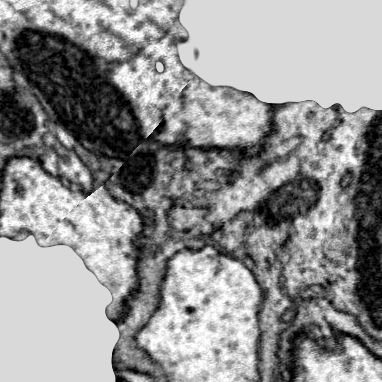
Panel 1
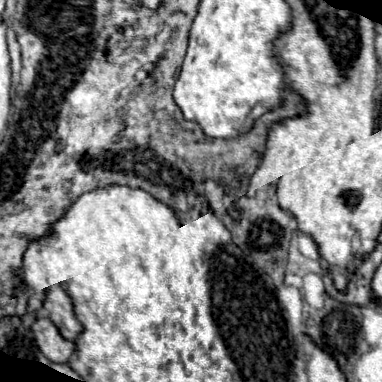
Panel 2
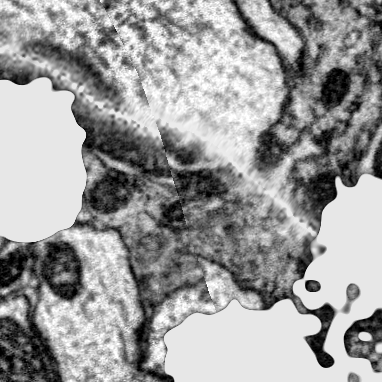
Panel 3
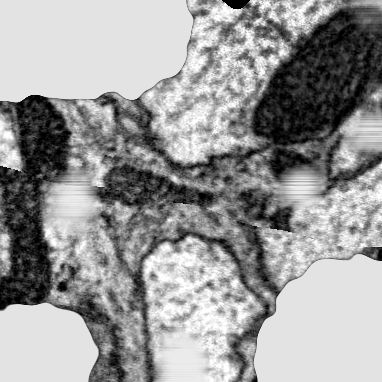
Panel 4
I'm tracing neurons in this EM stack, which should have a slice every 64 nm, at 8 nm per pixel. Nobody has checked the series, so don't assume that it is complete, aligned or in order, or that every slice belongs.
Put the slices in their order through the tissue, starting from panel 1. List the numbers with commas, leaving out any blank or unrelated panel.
1, 4, 2, 3

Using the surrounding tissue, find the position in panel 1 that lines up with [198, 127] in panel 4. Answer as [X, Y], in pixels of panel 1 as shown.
[235, 129]

